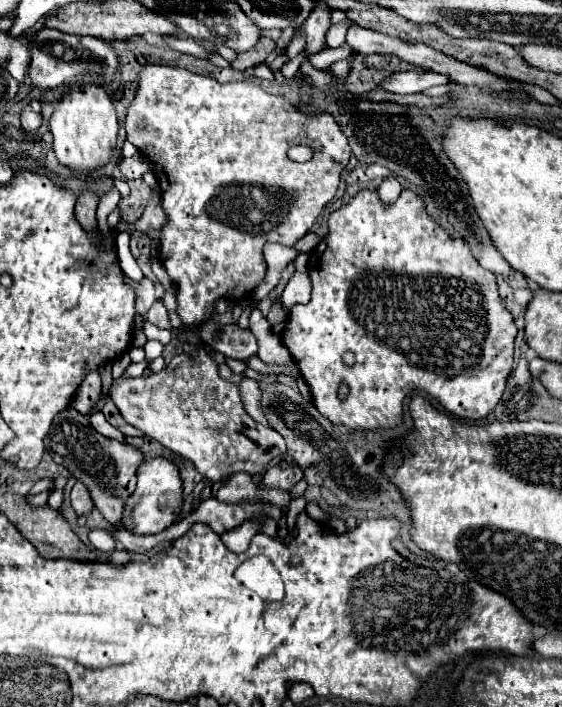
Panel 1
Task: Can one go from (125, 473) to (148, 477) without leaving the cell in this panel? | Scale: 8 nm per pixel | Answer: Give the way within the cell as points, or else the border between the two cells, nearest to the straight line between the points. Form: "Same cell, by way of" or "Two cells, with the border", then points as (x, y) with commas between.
Two cells, with the border (123, 528), (127, 500), (135, 493), (137, 485), (137, 472), (139, 472), (140, 465), (143, 464), (143, 462), (145, 461)

